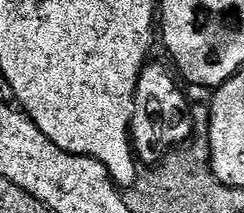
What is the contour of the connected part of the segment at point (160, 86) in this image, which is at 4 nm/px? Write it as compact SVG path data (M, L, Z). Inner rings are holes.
M145 63L141 70L134 98L130 136L134 141L137 157L160 156L167 150L168 144L183 145L192 132L192 120L188 117L188 100L184 97L183 90L176 85L177 77L171 71L168 73L162 65L152 63Z

